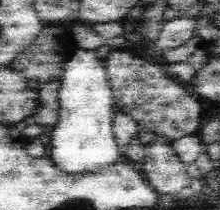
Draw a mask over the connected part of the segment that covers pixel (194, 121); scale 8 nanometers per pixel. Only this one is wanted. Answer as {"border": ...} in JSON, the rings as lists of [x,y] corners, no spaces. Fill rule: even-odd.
{"border":[[[111,49],[106,60],[108,80],[111,89],[113,89],[114,111],[117,111],[118,107],[122,113],[129,114],[129,117],[132,117],[143,131],[159,132],[163,134],[163,137],[169,137],[172,140],[196,133],[201,126],[204,112],[201,108],[200,99],[186,85],[181,86],[181,84],[170,79],[169,73],[160,62],[135,57],[124,49]]]}

